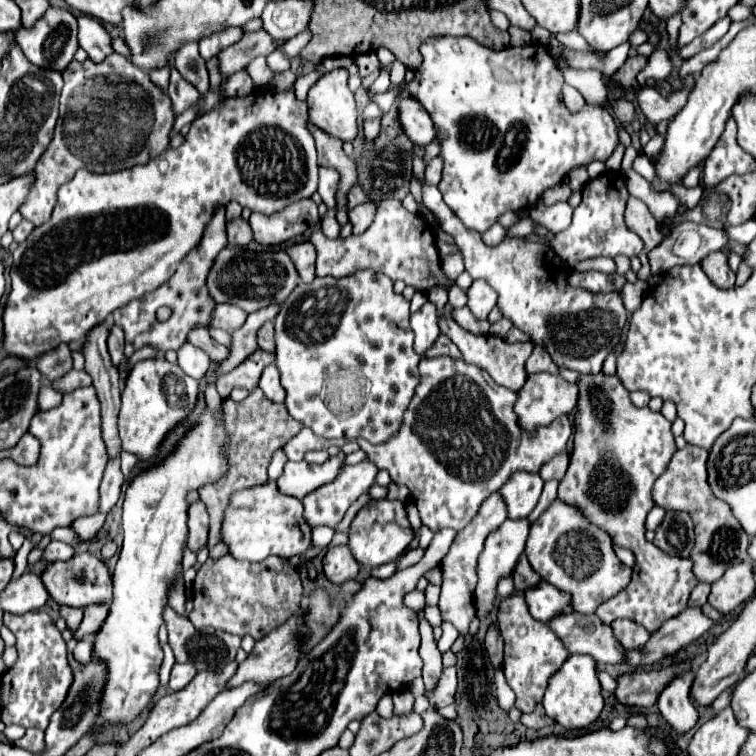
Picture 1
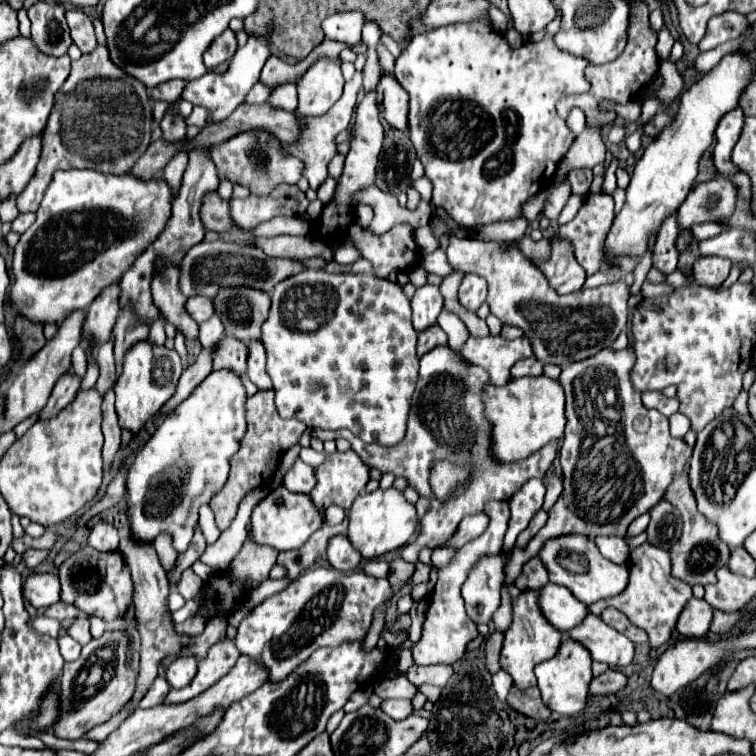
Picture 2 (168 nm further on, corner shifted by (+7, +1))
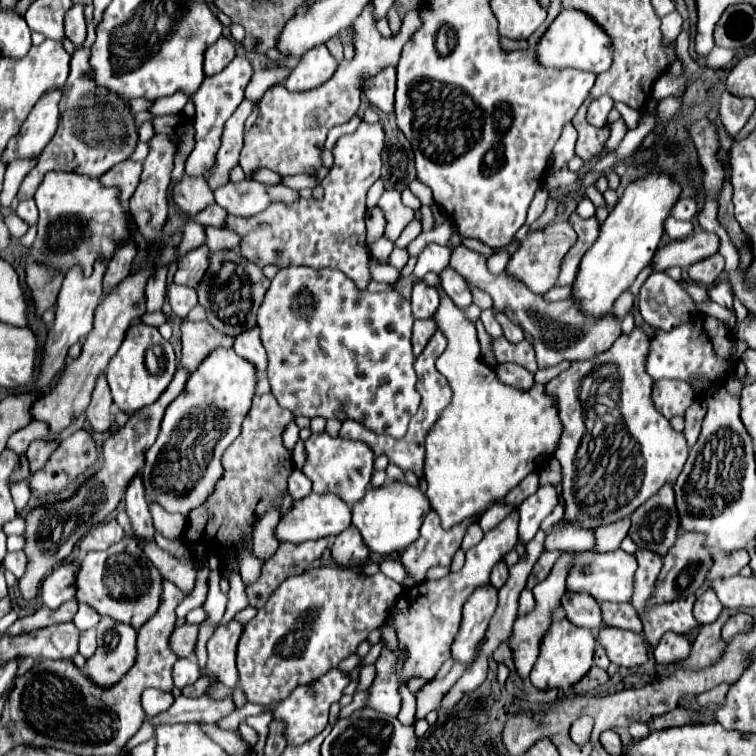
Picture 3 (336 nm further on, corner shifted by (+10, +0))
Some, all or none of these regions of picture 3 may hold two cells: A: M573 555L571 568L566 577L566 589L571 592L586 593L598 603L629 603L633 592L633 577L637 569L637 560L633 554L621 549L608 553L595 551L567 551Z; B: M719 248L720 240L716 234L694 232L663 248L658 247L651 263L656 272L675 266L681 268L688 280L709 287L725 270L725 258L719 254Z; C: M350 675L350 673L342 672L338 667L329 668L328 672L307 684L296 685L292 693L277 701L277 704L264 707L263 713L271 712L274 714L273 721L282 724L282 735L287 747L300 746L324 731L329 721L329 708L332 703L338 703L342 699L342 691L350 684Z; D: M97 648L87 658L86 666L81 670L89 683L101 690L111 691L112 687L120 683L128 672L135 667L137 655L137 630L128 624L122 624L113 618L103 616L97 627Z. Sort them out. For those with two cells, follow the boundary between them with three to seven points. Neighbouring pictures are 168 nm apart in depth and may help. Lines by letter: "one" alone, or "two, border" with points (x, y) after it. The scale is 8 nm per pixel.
A: one
B: two, border (718, 253), (716, 252), (692, 263), (685, 272)
C: one
D: one

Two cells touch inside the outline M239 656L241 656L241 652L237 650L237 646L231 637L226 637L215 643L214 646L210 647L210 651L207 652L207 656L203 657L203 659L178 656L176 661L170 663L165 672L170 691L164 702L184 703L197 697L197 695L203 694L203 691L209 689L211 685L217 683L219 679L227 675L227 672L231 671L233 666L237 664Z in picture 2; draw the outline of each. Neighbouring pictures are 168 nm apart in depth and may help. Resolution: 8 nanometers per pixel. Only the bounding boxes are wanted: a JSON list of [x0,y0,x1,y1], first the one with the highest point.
[[165,637,241,703],[165,656,197,689]]

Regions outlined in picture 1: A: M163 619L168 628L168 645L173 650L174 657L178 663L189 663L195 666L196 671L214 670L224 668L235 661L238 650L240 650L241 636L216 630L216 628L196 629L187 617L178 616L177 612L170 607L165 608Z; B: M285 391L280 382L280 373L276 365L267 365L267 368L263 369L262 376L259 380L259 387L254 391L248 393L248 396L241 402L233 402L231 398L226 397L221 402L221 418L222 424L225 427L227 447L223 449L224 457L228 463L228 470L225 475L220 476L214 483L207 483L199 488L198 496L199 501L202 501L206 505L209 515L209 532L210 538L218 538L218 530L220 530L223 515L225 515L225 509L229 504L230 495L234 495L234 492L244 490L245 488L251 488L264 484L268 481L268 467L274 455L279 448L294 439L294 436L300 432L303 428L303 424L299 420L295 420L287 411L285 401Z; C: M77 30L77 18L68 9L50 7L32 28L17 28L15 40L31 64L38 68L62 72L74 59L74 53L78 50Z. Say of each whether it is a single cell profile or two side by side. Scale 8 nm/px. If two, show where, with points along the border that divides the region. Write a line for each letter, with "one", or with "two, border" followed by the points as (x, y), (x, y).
A: one
B: two, border (259, 386), (260, 390), (269, 399), (282, 404)
C: one

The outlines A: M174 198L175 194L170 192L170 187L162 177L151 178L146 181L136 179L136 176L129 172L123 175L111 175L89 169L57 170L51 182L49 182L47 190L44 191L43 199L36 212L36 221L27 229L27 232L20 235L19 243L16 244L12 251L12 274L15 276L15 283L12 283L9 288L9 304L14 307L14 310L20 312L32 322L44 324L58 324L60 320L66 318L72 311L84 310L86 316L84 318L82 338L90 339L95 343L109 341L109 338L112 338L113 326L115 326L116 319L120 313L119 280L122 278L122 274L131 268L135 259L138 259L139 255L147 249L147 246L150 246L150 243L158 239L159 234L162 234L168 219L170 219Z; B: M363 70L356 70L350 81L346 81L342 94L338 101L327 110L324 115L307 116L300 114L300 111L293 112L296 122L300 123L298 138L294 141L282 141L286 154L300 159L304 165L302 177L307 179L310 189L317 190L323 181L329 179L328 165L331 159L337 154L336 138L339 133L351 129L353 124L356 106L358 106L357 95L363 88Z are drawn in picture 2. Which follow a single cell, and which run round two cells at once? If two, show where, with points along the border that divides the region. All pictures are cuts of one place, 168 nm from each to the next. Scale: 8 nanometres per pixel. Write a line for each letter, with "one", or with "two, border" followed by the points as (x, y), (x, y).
A: two, border (118, 281), (113, 281), (105, 286), (94, 297), (86, 310)
B: one

